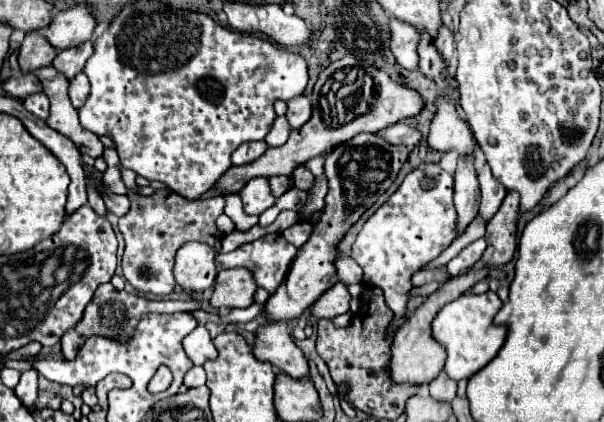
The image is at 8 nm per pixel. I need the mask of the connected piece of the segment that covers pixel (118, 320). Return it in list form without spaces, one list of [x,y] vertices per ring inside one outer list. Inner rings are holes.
[[[100,284],[94,292],[94,298],[90,300],[90,304],[84,310],[84,318],[78,322],[76,328],[68,330],[64,334],[64,338],[60,340],[62,344],[62,354],[66,360],[72,360],[80,346],[90,338],[90,336],[106,336],[112,338],[116,342],[128,342],[140,322],[140,318],[144,314],[172,314],[172,312],[186,312],[186,310],[196,310],[200,308],[200,302],[188,300],[188,302],[174,302],[174,300],[146,300],[142,296],[136,294],[128,294],[128,292],[118,292],[112,284]],[[104,316],[104,318],[102,318]]]

